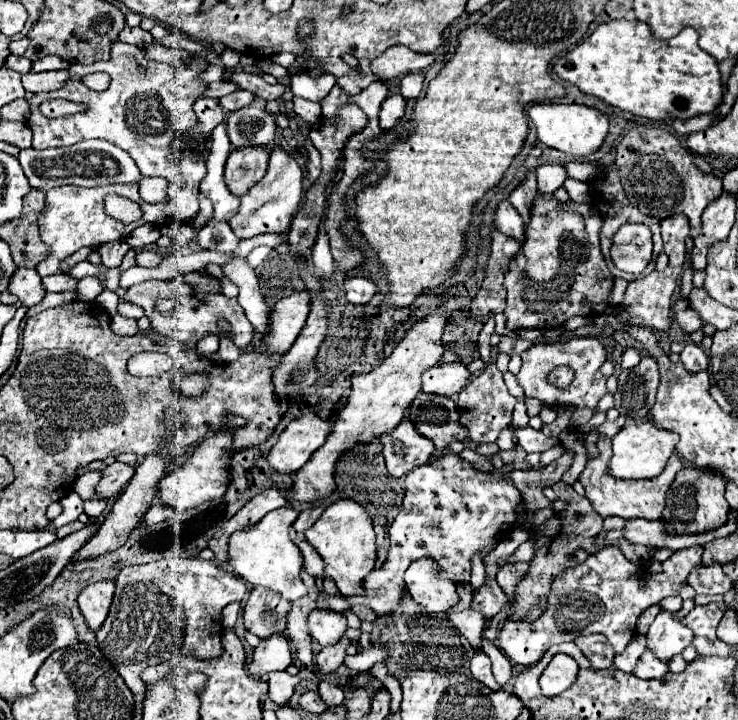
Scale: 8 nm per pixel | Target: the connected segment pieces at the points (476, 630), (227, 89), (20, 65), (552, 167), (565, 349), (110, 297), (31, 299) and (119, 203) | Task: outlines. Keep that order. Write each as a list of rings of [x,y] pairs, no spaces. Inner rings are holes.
[[[470,606],[464,608],[462,612],[454,612],[454,608],[448,610],[448,620],[468,638],[472,648],[482,648],[482,630],[486,618],[482,618],[482,612],[472,610]]]
[[[224,80],[224,82],[212,82],[210,84],[210,92],[204,94],[204,96],[214,96],[214,98],[222,98],[226,94],[232,94],[234,90],[240,90],[238,84],[230,82],[230,80]]]
[[[10,54],[8,58],[6,58],[6,68],[10,68],[10,70],[16,70],[16,72],[20,72],[20,74],[26,74],[28,70],[30,70],[30,60],[28,58],[24,58],[24,56],[14,56],[14,54]]]
[[[540,164],[536,168],[538,178],[538,192],[540,194],[554,194],[568,178],[564,164]]]
[[[570,336],[570,338],[558,340],[558,342],[534,344],[526,352],[522,352],[520,356],[522,356],[522,368],[516,376],[518,384],[524,388],[526,396],[534,396],[546,406],[572,404],[576,408],[582,408],[582,406],[596,408],[598,400],[606,394],[606,376],[600,374],[600,366],[606,362],[606,348],[594,336]],[[562,364],[570,366],[574,370],[574,382],[564,390],[548,384],[548,380],[546,380],[548,372],[556,366],[562,366]]]
[[[104,290],[96,300],[98,300],[108,312],[116,312],[116,310],[118,310],[118,296],[116,296],[114,292],[110,292],[110,290]]]
[[[18,268],[12,278],[10,278],[10,284],[8,284],[8,292],[18,296],[18,300],[24,304],[24,306],[34,306],[38,304],[42,298],[44,298],[44,288],[40,284],[40,276],[38,272],[34,270],[28,270],[28,268]]]
[[[106,196],[106,214],[114,220],[118,218],[122,224],[129,224],[141,218],[142,210],[138,204],[126,198]]]

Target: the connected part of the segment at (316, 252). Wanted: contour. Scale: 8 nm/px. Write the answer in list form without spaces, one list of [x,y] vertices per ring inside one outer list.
[[[322,218],[322,222],[320,222],[318,236],[316,236],[316,242],[312,246],[312,262],[314,262],[316,272],[322,280],[330,278],[330,274],[334,272],[334,260],[330,254],[330,244],[328,244],[328,234],[326,234],[324,222],[326,222],[326,218]]]

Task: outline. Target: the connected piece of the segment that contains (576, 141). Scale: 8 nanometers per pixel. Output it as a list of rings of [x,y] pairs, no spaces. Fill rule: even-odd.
[[[548,102],[548,104],[532,104],[528,108],[528,118],[534,122],[536,132],[538,132],[538,140],[550,148],[556,148],[560,152],[566,152],[574,158],[586,156],[596,152],[606,134],[608,134],[608,116],[602,114],[596,108],[588,108],[588,106],[578,106],[578,104],[556,104],[556,102]]]

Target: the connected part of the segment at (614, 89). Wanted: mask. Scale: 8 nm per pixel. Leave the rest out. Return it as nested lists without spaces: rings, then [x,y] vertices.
[[[640,20],[600,24],[580,46],[558,58],[552,70],[610,106],[650,120],[692,118],[716,110],[722,100],[718,62],[698,46],[698,32],[684,28],[670,40],[654,40]]]

